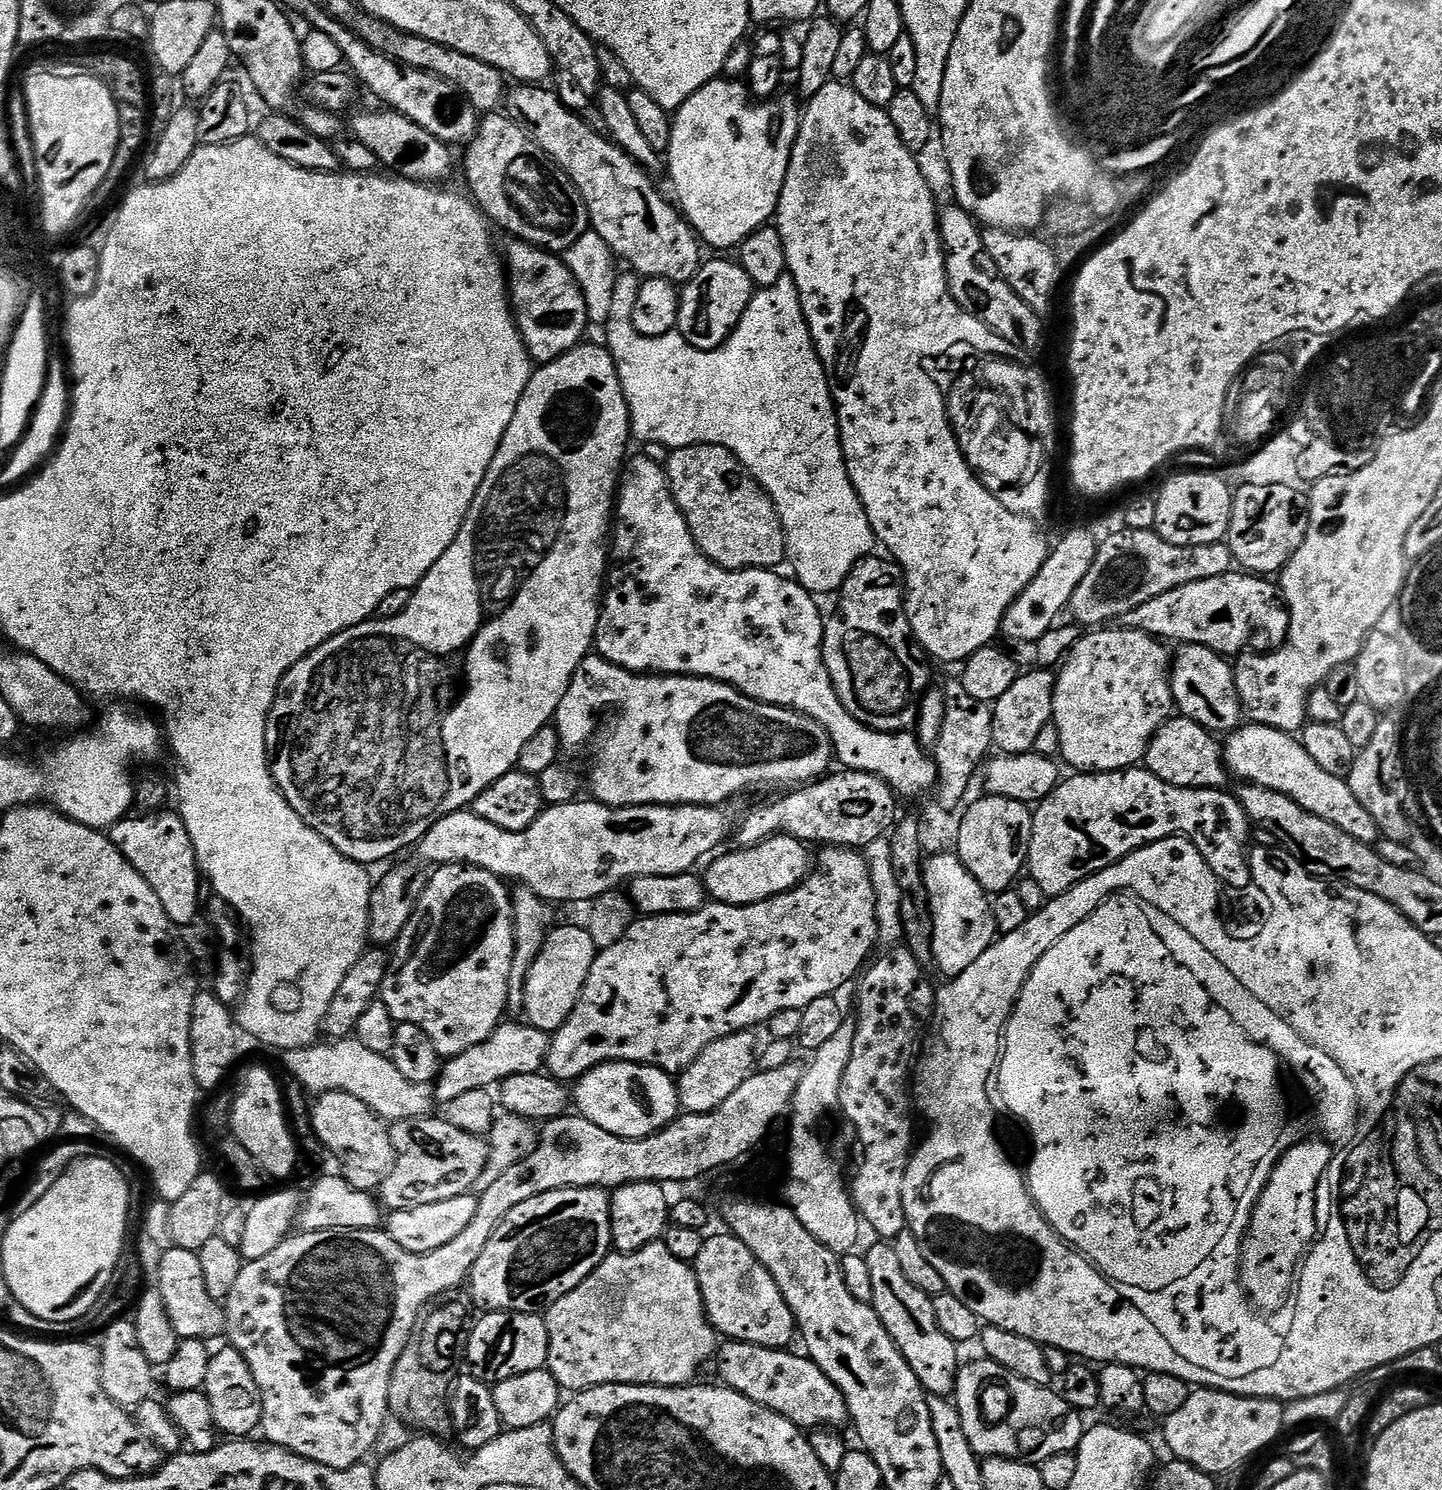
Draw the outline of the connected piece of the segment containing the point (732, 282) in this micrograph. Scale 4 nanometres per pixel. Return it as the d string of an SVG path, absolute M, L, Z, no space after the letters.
M705 259L691 280L680 292L680 309L675 331L690 346L700 352L713 352L728 340L744 313L744 307L752 301L754 285L739 263L728 260Z

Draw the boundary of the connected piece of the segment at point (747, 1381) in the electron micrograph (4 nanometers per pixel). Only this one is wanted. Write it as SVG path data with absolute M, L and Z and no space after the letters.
M741 1340L721 1343L714 1357L719 1383L750 1398L750 1402L758 1402L758 1406L774 1410L774 1414L782 1414L801 1430L842 1429L850 1420L842 1390L807 1355L792 1351L744 1344Z

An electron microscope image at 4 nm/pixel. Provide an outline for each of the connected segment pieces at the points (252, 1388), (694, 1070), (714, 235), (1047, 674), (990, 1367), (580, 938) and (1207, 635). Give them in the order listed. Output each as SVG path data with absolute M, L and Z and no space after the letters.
M223 1346L215 1349L210 1358L210 1366L206 1366L206 1382L202 1391L210 1402L210 1414L216 1423L217 1433L228 1438L248 1438L260 1426L262 1418L262 1398L258 1382L254 1382L254 1374L250 1374L250 1366L246 1366L246 1358L237 1348Z
M745 1030L715 1040L702 1050L702 1054L698 1054L698 1058L694 1058L689 1068L679 1073L680 1106L684 1112L714 1110L722 1106L722 1102L726 1102L726 1098L730 1098L730 1094L734 1094L738 1086L742 1086L742 1082L746 1082L746 1078L752 1075L758 1064L756 1034L755 1031Z
M717 78L711 80L706 86L702 86L702 90L698 90L698 94L690 94L690 98L686 98L686 102L681 108L676 109L671 117L672 129L670 130L670 142L666 159L668 159L668 176L672 179L672 184L676 187L676 196L680 199L678 203L679 211L685 220L692 226L693 232L705 245L708 244L712 248L732 248L739 249L740 243L747 236L754 234L754 230L765 227L775 217L776 207L780 201L782 194L782 186L786 182L786 170L790 166L790 158L792 157L792 148L796 144L796 135L800 129L800 118L802 115L801 105L796 105L797 97L777 95L775 98L765 99L755 108L753 97L750 95L749 89L743 83L735 84L732 80L724 80L725 78Z
M1039 666L1033 672L1021 671L1020 677L991 705L993 716L992 743L1005 756L1031 752L1042 726L1052 723L1056 672Z
M987 1358L961 1367L956 1376L954 1403L958 1414L962 1414L962 1430L966 1430L966 1438L970 1438L970 1446L976 1455L981 1458L1001 1456L1007 1460L1039 1462L1054 1454L1075 1452L1086 1431L1085 1417L1072 1408L1059 1391L1052 1391L1051 1387L1034 1386L1034 1382L1026 1382L1010 1374L1010 1370Z
M564 924L561 928L553 927L549 931L546 942L534 966L530 966L530 974L526 978L523 1015L527 1023L549 1034L563 1026L582 994L584 983L590 974L590 966L596 961L597 951L594 938L590 938L587 927Z
M1233 570L1226 575L1218 575L1216 578L1187 583L1186 586L1176 587L1128 611L1121 617L1120 624L1121 627L1138 629L1139 632L1166 642L1176 640L1175 643L1178 644L1204 645L1223 656L1239 655L1249 641L1252 644L1251 647L1271 651L1273 648L1280 647L1288 637L1289 614L1280 601L1277 585L1273 581L1270 583L1266 580L1269 579Z

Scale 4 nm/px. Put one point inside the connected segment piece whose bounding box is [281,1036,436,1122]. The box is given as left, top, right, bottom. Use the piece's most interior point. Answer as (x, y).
(347, 1066)

